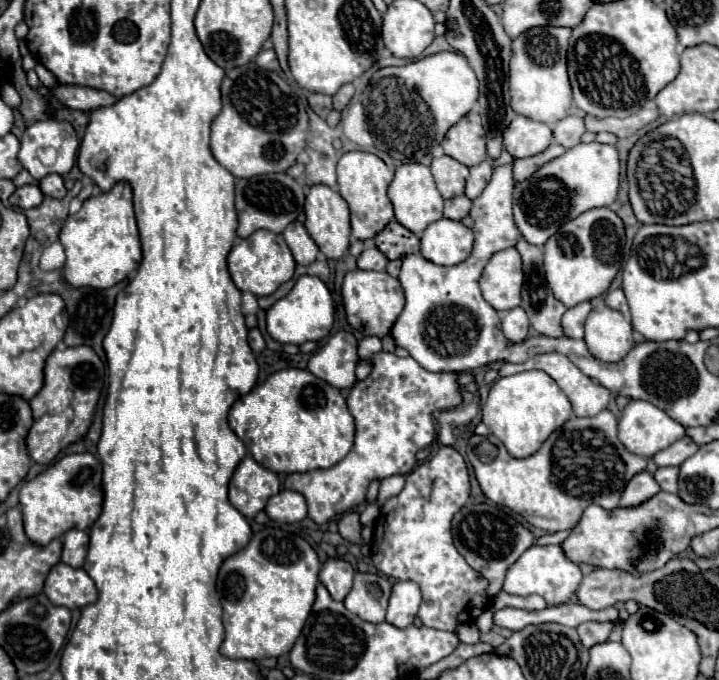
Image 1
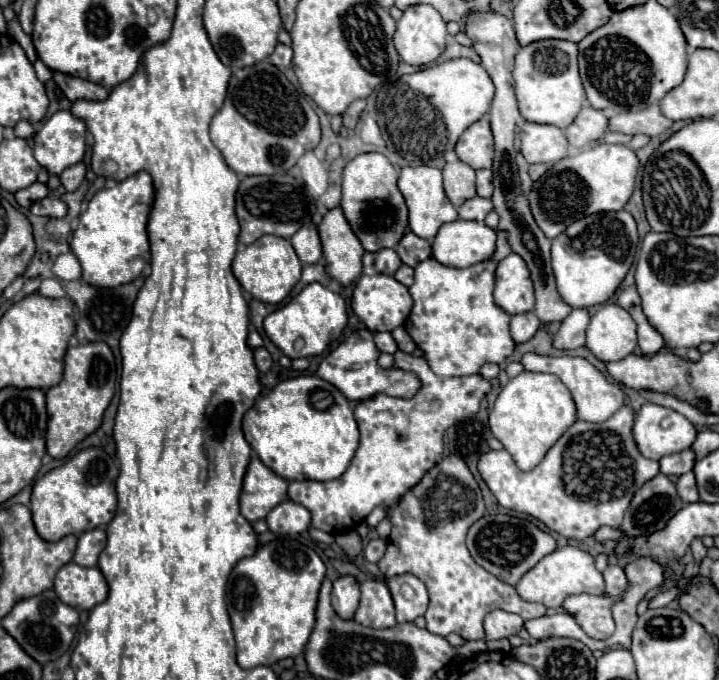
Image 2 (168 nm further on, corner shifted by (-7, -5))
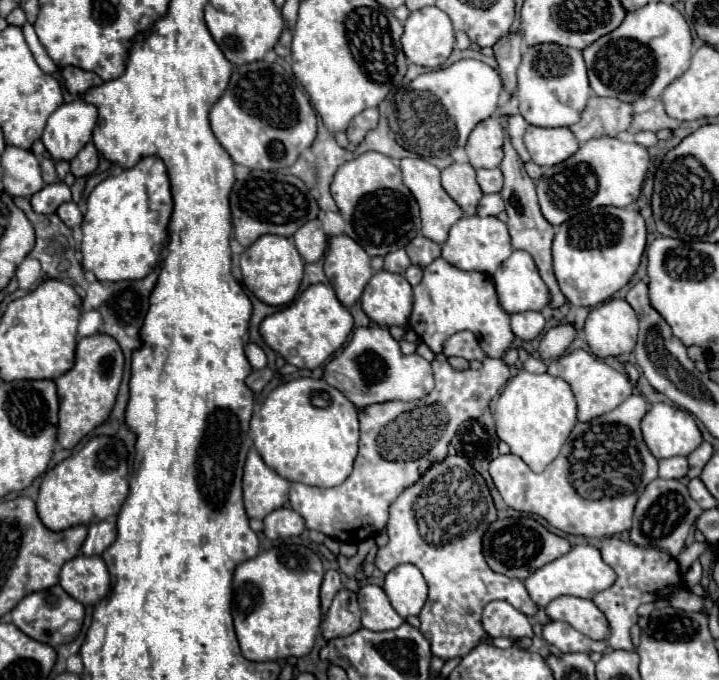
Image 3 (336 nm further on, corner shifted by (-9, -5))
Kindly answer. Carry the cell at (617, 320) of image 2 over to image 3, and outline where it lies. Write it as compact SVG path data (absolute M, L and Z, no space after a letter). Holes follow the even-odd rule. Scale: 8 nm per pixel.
M613 298L589 312L583 330L585 340L595 356L621 356L635 348L639 320L625 300Z

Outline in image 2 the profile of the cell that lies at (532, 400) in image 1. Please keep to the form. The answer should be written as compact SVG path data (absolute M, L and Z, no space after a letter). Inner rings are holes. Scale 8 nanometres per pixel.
M521 372L511 378L499 392L493 410L489 412L489 428L505 446L521 470L533 470L547 450L575 422L575 402L567 386L553 374Z

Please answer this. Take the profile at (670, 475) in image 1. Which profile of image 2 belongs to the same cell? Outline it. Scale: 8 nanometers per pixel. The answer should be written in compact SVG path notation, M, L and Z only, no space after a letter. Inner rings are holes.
M693 472L683 474L677 480L677 488L679 488L679 496L683 496L683 502L699 502L699 492L697 492L697 482Z

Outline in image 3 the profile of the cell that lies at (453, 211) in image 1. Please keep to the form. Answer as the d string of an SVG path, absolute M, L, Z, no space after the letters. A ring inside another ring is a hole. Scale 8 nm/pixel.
M487 194L479 200L477 214L479 216L497 216L499 212L503 212L503 208L505 208L505 204L499 194Z

